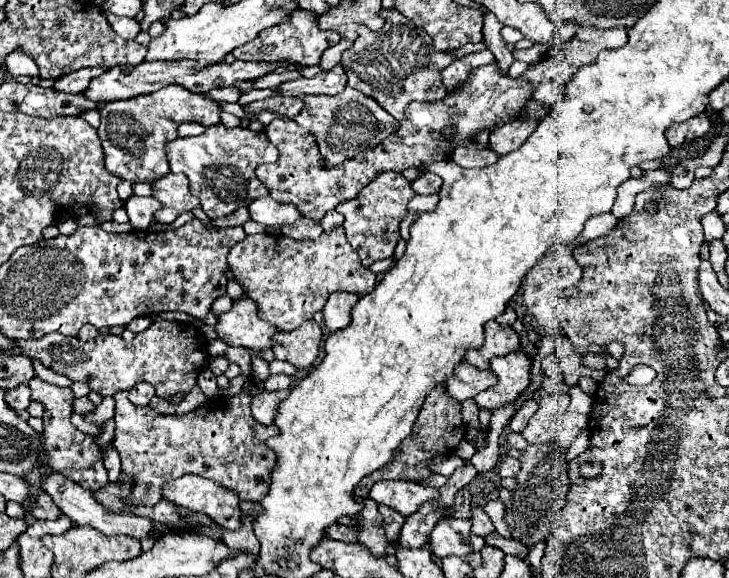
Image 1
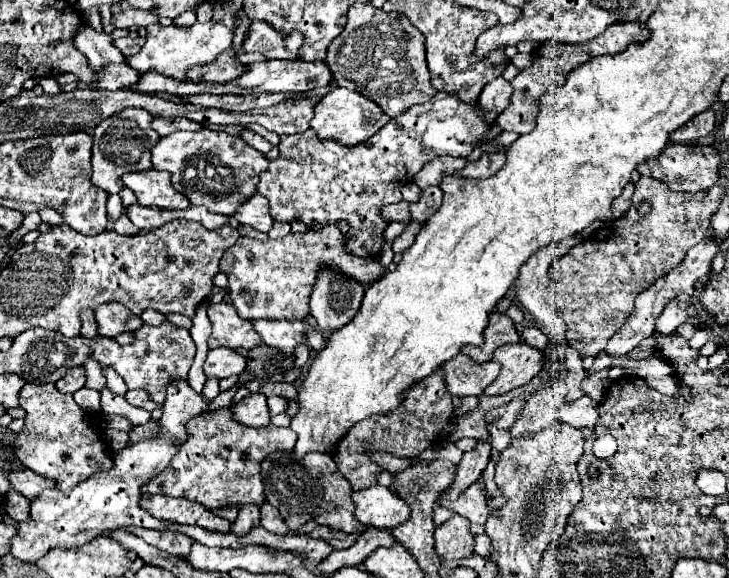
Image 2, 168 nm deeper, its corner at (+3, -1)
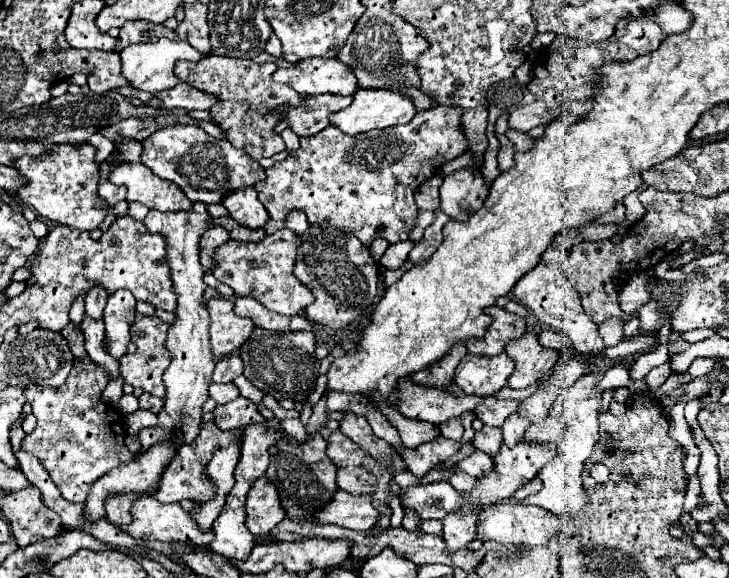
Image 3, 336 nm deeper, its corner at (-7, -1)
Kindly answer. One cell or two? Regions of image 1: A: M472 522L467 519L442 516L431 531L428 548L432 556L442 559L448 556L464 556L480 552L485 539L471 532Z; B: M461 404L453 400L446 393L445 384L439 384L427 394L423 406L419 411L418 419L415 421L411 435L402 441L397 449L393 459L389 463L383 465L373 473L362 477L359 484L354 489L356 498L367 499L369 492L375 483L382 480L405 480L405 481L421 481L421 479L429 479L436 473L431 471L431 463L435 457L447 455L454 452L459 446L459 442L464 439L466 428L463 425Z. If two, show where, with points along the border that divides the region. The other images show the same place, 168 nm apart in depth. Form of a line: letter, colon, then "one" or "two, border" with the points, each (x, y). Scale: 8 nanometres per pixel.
A: one
B: one

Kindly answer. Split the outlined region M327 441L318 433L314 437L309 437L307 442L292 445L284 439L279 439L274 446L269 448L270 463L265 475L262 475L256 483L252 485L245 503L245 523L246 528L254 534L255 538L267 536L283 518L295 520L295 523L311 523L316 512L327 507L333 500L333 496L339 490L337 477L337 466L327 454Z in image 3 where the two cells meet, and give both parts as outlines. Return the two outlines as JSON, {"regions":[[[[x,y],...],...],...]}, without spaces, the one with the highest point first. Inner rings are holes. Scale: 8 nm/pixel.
{"regions":[[[[319,433],[309,437],[307,442],[297,445],[279,439],[269,448],[270,463],[265,475],[277,489],[286,517],[295,520],[295,523],[311,523],[316,512],[327,507],[339,490],[336,481],[337,466],[328,456],[326,448],[327,441]]],[[[262,475],[252,485],[245,503],[246,528],[255,538],[267,536],[283,518],[286,511],[282,509],[280,498],[274,484]]]]}

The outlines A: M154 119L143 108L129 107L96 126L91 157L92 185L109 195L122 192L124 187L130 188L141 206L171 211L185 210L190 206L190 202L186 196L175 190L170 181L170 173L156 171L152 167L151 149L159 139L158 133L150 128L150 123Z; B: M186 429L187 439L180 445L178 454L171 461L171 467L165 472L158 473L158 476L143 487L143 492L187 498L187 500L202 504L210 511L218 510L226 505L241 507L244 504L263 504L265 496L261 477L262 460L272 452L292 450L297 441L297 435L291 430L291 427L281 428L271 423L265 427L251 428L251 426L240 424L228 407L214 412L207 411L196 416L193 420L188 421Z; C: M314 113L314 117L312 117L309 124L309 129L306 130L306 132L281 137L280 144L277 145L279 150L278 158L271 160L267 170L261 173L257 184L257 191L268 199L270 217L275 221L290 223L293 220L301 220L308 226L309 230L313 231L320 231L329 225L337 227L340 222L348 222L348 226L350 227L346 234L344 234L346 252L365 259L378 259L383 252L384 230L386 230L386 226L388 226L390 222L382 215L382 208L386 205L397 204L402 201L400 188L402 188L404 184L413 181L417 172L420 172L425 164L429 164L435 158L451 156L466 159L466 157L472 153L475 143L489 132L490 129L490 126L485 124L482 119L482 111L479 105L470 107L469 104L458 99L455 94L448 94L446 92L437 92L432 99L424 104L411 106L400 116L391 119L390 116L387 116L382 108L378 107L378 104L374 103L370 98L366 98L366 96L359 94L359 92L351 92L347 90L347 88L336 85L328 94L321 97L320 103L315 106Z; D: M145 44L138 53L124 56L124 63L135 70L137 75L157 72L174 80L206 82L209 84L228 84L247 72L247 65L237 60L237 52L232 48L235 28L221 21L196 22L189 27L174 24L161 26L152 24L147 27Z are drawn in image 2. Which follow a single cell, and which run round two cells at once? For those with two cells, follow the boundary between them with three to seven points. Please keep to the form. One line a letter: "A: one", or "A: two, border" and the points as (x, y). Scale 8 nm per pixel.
A: two, border (152, 168), (124, 173), (120, 178), (125, 186)
B: one
C: two, border (391, 119), (368, 139), (353, 145), (343, 145), (332, 138), (320, 139), (309, 129)
D: two, border (232, 49), (229, 48), (223, 51), (211, 62), (191, 67), (185, 73), (187, 80)

